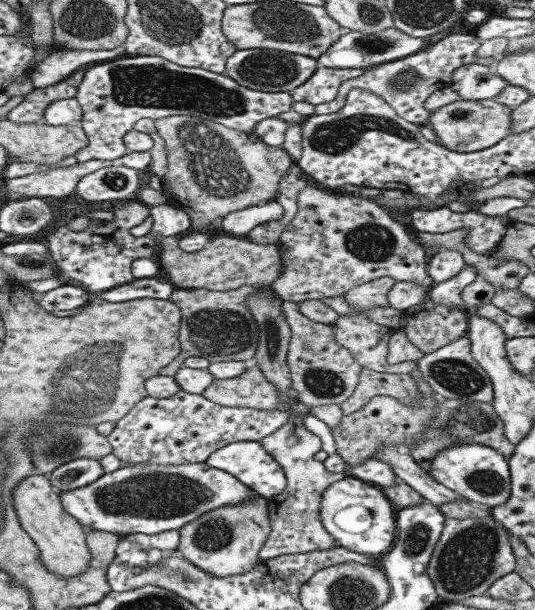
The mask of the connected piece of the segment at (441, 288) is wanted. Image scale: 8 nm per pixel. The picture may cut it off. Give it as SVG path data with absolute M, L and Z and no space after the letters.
M466 264L454 278L446 282L435 283L435 285L430 288L429 298L436 304L457 306L465 310L467 307L462 300L462 291L466 288L466 285L474 282L477 278L475 268Z

